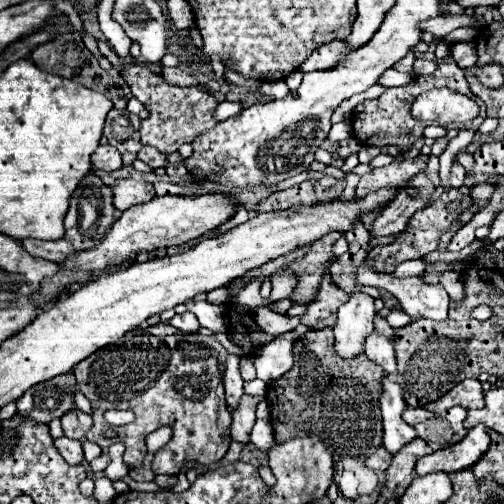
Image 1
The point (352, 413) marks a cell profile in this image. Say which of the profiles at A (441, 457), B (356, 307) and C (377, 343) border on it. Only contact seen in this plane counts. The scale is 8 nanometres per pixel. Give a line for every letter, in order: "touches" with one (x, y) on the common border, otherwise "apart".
A: apart
B: touches (337, 352)
C: touches (374, 362)

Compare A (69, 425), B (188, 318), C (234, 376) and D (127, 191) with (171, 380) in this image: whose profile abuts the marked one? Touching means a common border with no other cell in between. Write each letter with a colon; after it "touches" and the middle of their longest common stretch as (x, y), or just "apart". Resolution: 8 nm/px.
A: touches (91, 425)
B: touches (186, 331)
C: touches (223, 372)
D: apart

